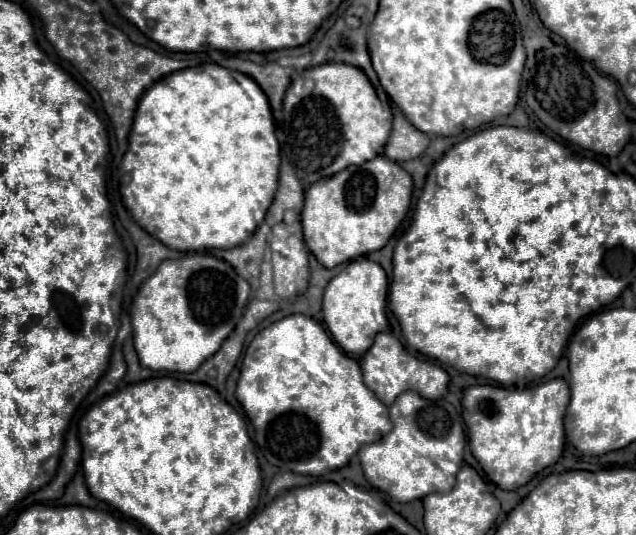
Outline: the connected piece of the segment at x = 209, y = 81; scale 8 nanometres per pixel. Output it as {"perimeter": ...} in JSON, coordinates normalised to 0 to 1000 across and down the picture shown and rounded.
{"perimeter":[[[322,118],[322,121],[310,121],[300,129],[285,129],[275,133],[256,148],[250,148],[247,155],[241,155],[228,178],[219,189],[215,211],[212,211],[212,230],[206,241],[206,256],[203,256],[203,279],[193,290],[193,297],[176,320],[178,329],[187,329],[189,359],[193,370],[193,383],[200,387],[203,402],[212,409],[212,417],[219,417],[234,439],[241,439],[244,447],[250,447],[253,454],[259,454],[263,462],[275,465],[275,469],[313,469],[313,465],[363,465],[379,458],[382,450],[388,450],[398,432],[414,417],[420,391],[429,376],[429,364],[436,357],[436,331],[439,331],[439,264],[436,262],[434,237],[429,215],[426,215],[426,200],[423,200],[423,185],[414,174],[414,166],[388,140],[373,136],[373,133],[360,133],[341,118]]]}

